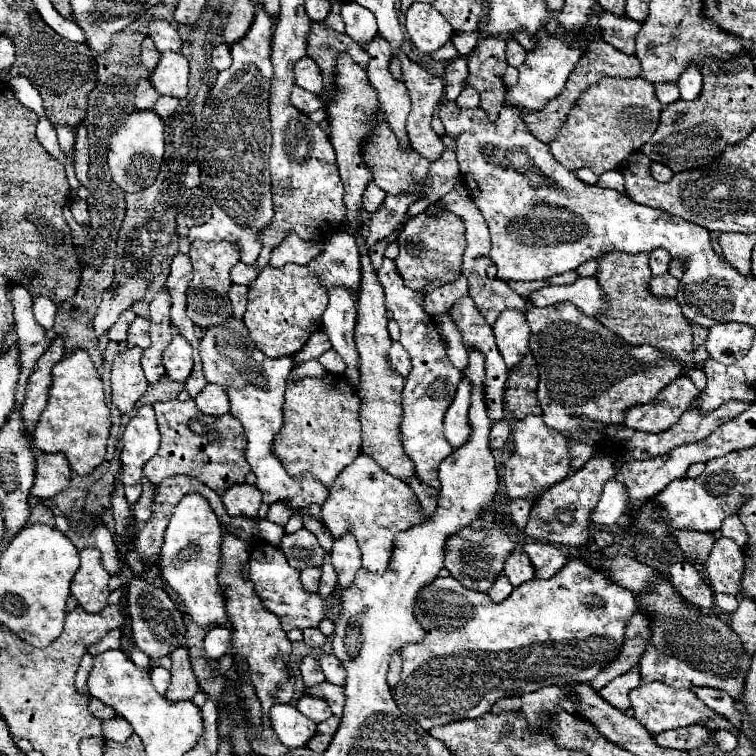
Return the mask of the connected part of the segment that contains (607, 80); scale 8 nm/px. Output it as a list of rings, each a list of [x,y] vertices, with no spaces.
[[[604,76],[584,90],[578,102],[574,102],[566,122],[560,126],[556,138],[548,144],[550,152],[568,170],[588,168],[600,176],[618,168],[628,154],[640,150],[640,146],[648,142],[658,128],[662,108],[664,106],[658,102],[652,82],[640,78],[624,80]]]

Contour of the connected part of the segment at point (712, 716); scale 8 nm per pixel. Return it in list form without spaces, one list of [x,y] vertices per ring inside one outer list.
[[[660,682],[654,684],[640,684],[638,688],[634,688],[630,692],[630,700],[632,700],[632,708],[634,708],[634,716],[640,724],[644,724],[650,732],[662,732],[668,730],[666,726],[690,726],[690,724],[706,724],[708,728],[718,730],[726,729],[737,736],[737,730],[734,726],[720,714],[712,712],[708,706],[704,706],[704,702],[700,702],[700,698],[696,698],[696,694],[692,694],[692,690],[678,690],[672,686],[664,686]]]

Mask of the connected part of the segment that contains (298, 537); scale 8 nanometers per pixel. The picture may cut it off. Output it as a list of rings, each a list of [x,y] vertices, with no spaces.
[[[306,528],[294,534],[284,534],[280,548],[286,554],[288,562],[292,564],[292,568],[296,570],[304,570],[310,566],[322,566],[324,550],[320,548],[316,536]]]

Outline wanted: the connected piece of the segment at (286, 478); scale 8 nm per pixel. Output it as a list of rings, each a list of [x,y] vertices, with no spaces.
[[[230,318],[220,326],[210,326],[200,340],[200,356],[206,380],[222,386],[228,392],[230,414],[236,416],[244,426],[248,440],[246,460],[248,464],[252,464],[252,472],[258,478],[258,488],[264,496],[264,504],[286,500],[290,510],[300,510],[312,502],[324,502],[328,498],[328,488],[318,478],[314,478],[312,474],[288,474],[282,462],[272,452],[274,436],[282,428],[284,388],[286,378],[294,368],[294,360],[288,356],[268,358],[260,350],[256,350],[256,346],[252,346],[248,328],[240,318]]]

